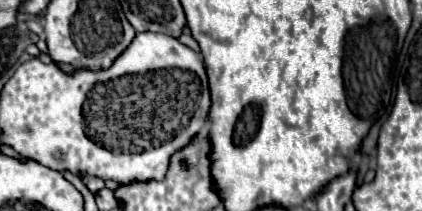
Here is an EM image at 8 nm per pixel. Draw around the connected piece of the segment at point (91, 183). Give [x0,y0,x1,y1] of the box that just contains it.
[78,173,105,193]

